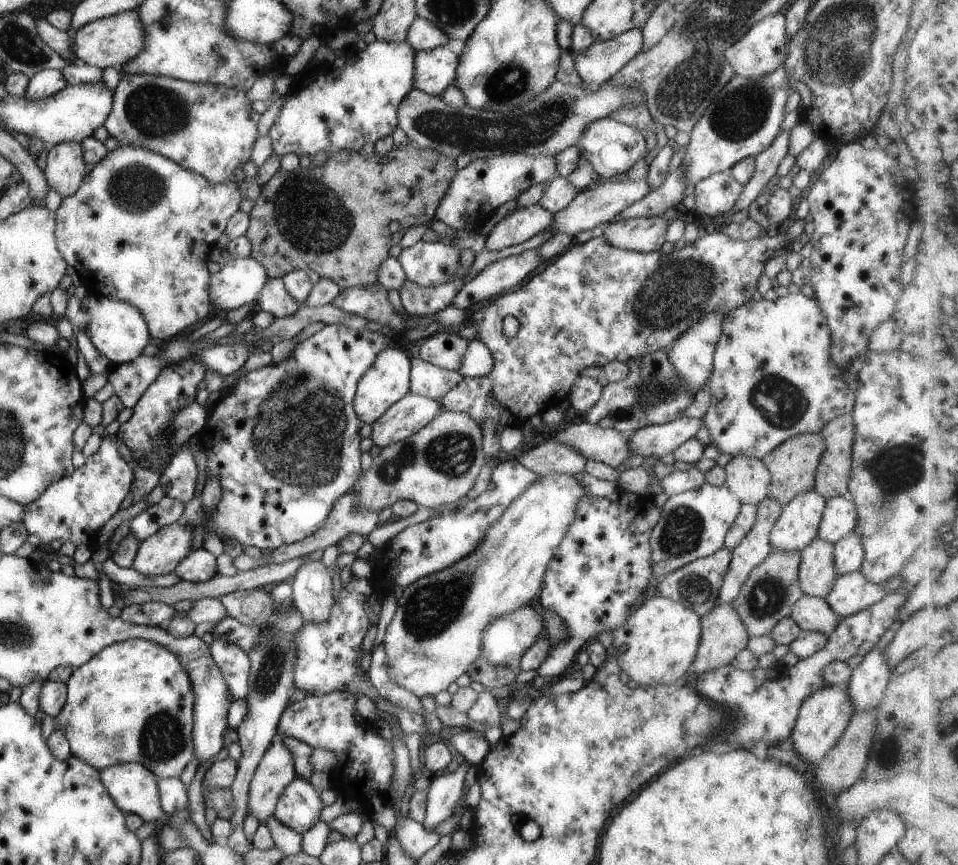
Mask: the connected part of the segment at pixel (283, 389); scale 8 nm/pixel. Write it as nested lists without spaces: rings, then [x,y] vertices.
[[[326,323],[322,330],[318,330],[308,340],[297,344],[288,359],[280,360],[279,364],[272,362],[268,366],[252,370],[244,376],[234,375],[230,379],[230,392],[212,406],[204,429],[197,433],[202,450],[208,456],[207,476],[215,477],[222,490],[216,513],[212,518],[208,518],[209,531],[214,531],[219,536],[229,535],[238,540],[244,548],[254,546],[262,550],[274,551],[282,544],[296,543],[311,536],[325,524],[334,504],[340,499],[340,496],[352,490],[361,476],[362,452],[360,444],[363,439],[358,431],[362,423],[354,411],[353,401],[357,392],[357,385],[360,383],[362,376],[372,367],[380,352],[389,346],[391,346],[391,338],[388,334],[384,335],[377,332],[377,327],[368,326],[365,329],[357,330],[343,325]]]

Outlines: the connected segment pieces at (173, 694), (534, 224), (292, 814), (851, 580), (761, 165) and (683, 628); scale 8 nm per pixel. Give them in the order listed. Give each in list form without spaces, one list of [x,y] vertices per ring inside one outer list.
[[[129,639],[109,645],[101,652],[98,652],[91,660],[88,660],[88,663],[76,669],[66,684],[67,702],[62,708],[60,715],[56,718],[56,726],[60,727],[65,732],[72,750],[72,755],[77,758],[82,758],[82,760],[90,764],[94,769],[100,771],[117,763],[139,763],[146,766],[157,779],[166,779],[169,777],[178,777],[195,756],[193,744],[195,695],[192,680],[190,680],[190,676],[187,670],[183,668],[182,662],[178,659],[178,656],[175,656],[163,645],[143,639]]]
[[[540,202],[516,208],[512,214],[508,214],[492,228],[486,236],[485,248],[498,252],[521,244],[548,229],[554,223],[554,218],[555,214],[542,208]]]
[[[297,777],[284,788],[273,815],[275,820],[303,836],[320,821],[324,804],[319,795],[310,781]]]
[[[855,571],[838,577],[825,600],[836,616],[844,619],[877,604],[889,593],[892,592],[869,582],[859,571]]]
[[[784,129],[780,132],[776,141],[761,154],[754,156],[755,170],[750,181],[744,185],[739,200],[732,206],[729,212],[722,216],[730,216],[733,213],[749,208],[750,204],[761,194],[777,173],[780,162],[788,155],[791,132]]]
[[[655,595],[634,609],[624,625],[613,631],[616,656],[622,671],[640,686],[670,685],[683,680],[701,642],[701,617],[675,601]]]

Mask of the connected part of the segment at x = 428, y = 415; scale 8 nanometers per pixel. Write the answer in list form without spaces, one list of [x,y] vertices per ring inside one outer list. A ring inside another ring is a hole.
[[[409,391],[374,423],[371,439],[381,449],[425,428],[442,410],[440,400]]]

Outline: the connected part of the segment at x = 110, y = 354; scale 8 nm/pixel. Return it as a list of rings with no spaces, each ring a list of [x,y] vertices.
[[[89,293],[88,297],[82,300],[80,310],[92,316],[87,327],[90,339],[94,347],[109,359],[112,366],[135,360],[143,355],[143,350],[149,343],[154,342],[142,314],[123,301],[98,297]]]

